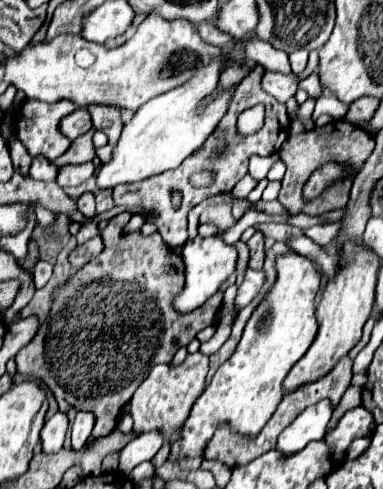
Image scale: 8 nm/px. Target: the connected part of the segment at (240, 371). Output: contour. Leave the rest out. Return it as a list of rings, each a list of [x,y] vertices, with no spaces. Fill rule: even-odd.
[[[299,254],[277,258],[277,284],[249,318],[235,354],[215,372],[205,392],[195,400],[179,440],[171,446],[171,462],[201,456],[221,424],[229,424],[233,432],[249,438],[261,432],[283,398],[283,378],[307,352],[317,334],[315,296],[319,290],[321,284],[315,262]]]

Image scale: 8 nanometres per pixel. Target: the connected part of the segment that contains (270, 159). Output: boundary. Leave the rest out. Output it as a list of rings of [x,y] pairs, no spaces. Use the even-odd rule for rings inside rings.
[[[279,153],[273,154],[273,156],[260,157],[253,155],[249,159],[249,173],[251,176],[260,180],[267,176],[268,171],[272,167],[273,163],[280,157]]]

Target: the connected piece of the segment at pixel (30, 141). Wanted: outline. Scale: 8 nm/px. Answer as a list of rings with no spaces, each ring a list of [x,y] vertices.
[[[25,100],[17,110],[15,128],[31,156],[43,154],[49,160],[55,160],[69,148],[71,142],[59,132],[59,120],[75,108],[77,106],[69,100],[59,100],[57,104]]]

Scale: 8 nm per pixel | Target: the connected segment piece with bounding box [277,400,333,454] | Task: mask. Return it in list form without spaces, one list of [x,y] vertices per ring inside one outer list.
[[[319,400],[317,404],[305,408],[289,428],[285,428],[277,440],[277,450],[283,454],[293,454],[303,450],[311,440],[321,440],[325,436],[327,424],[333,414],[333,404],[329,400]]]

